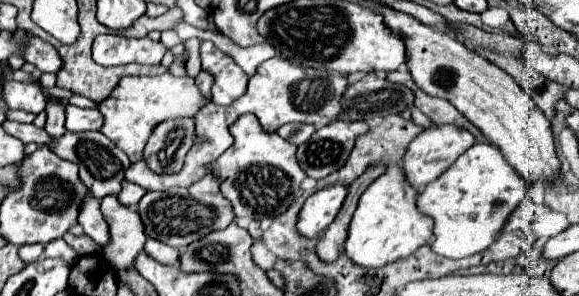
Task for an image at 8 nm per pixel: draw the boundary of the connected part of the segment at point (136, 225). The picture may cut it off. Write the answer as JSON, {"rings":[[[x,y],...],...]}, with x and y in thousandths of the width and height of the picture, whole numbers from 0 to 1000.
{"rings":[[[180,662],[173,709],[190,770],[190,824],[176,838],[176,872],[200,912],[228,899],[252,818],[249,757],[238,716],[211,696],[200,662]]]}

